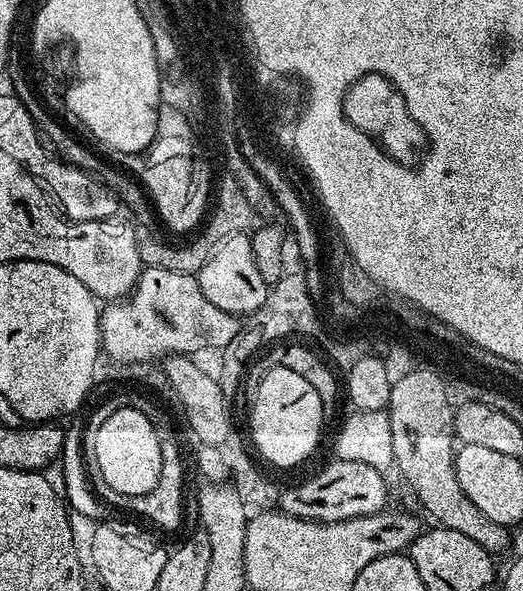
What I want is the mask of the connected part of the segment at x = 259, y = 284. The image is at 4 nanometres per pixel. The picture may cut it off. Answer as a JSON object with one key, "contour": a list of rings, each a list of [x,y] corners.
{"contour":[[[238,233],[225,239],[216,249],[206,254],[203,266],[199,268],[197,280],[205,299],[209,299],[213,307],[221,307],[221,311],[236,315],[256,313],[265,303],[269,292],[265,279],[261,279],[261,271],[257,271],[251,239],[247,233]]]}

